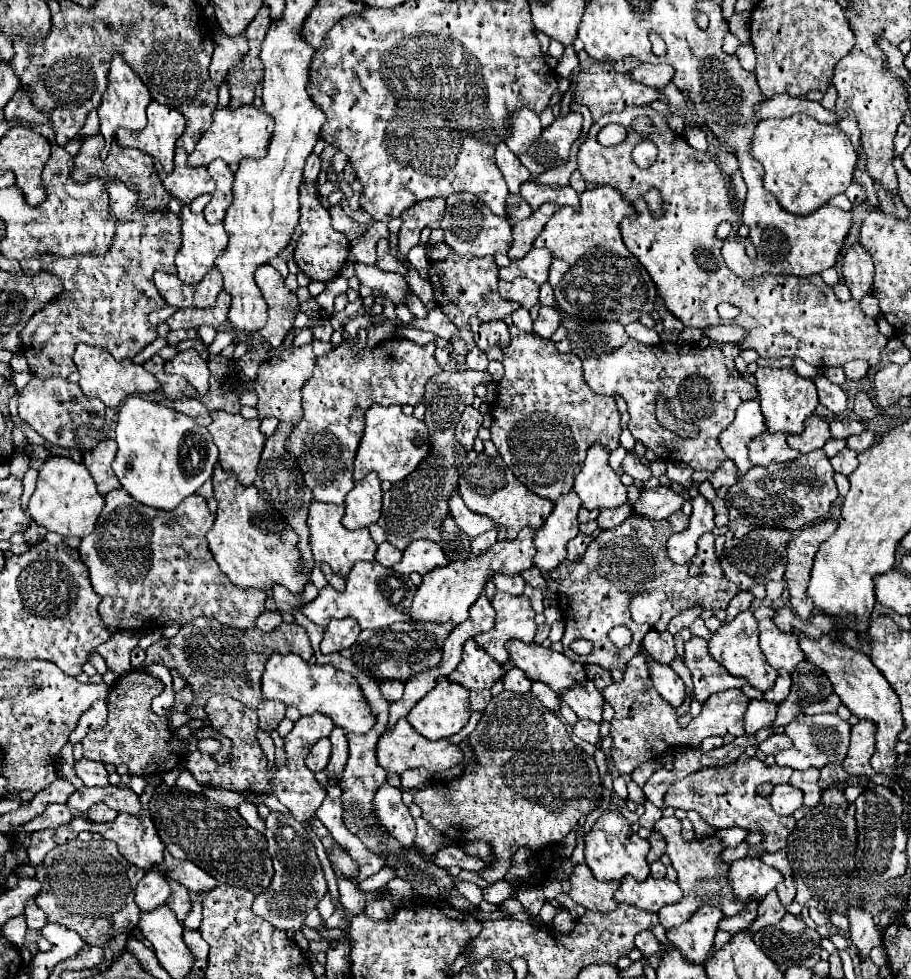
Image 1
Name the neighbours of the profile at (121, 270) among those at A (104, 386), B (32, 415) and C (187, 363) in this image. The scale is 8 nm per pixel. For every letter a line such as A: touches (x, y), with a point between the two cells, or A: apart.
A: touches (99, 348)
B: touches (50, 376)
C: apart

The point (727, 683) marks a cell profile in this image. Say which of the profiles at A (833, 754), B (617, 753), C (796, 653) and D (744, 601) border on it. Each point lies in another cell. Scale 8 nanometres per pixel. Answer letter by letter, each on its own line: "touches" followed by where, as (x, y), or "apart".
A: apart
B: touches (722, 692)
C: apart
D: apart

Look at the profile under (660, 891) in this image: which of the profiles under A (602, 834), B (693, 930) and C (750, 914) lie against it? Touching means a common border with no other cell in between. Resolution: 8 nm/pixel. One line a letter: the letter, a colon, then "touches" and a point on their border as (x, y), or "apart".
A: touches (634, 879)
B: apart
C: apart

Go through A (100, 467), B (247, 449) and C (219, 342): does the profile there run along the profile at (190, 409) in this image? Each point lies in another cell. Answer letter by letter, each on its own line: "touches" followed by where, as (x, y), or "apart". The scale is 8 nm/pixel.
A: apart
B: touches (211, 420)
C: apart

